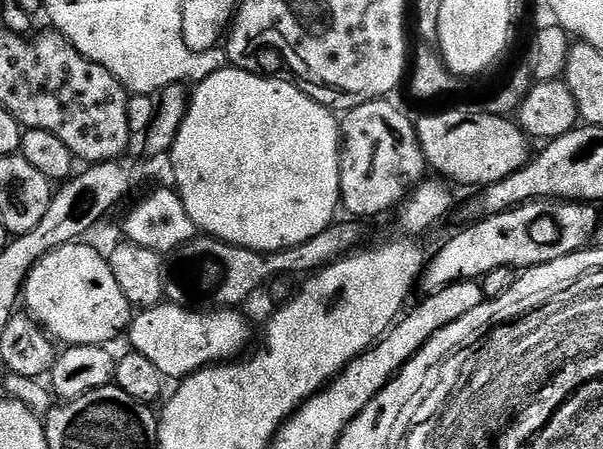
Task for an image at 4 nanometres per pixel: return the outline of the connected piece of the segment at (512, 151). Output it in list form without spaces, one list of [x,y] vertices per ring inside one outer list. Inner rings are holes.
[[[484,110],[457,112],[446,120],[443,113],[433,112],[421,121],[418,119],[415,127],[426,165],[432,171],[434,168],[438,177],[454,185],[466,184],[469,188],[477,188],[476,190],[484,189],[515,174],[531,159],[530,141],[520,127],[512,119],[490,116]]]

